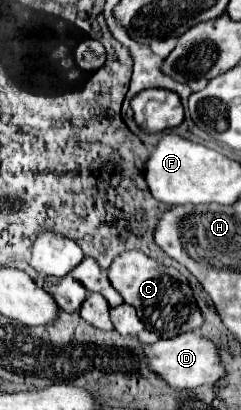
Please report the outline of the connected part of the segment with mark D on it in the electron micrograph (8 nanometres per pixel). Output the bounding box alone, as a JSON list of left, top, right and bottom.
[145,332,225,390]

